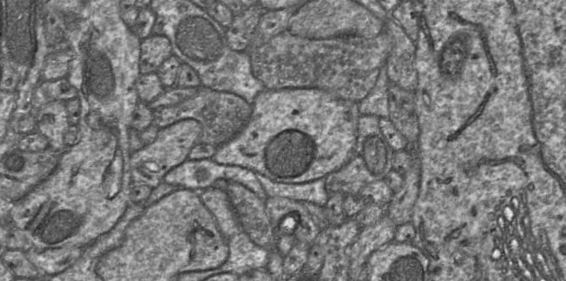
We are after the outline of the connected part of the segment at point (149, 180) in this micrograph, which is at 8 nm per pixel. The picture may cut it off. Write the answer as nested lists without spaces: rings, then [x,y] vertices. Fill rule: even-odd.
[[[184,119],[159,130],[155,141],[130,154],[130,173],[133,183],[155,188],[174,167],[188,159],[188,154],[201,134],[201,124],[195,119]]]

